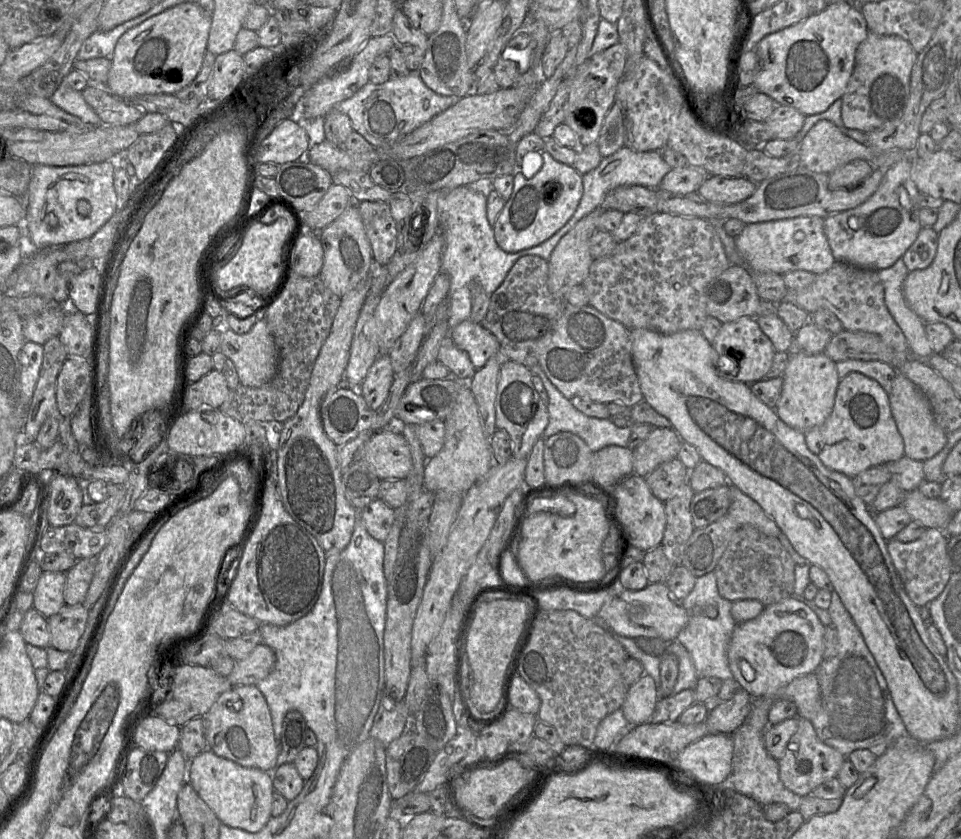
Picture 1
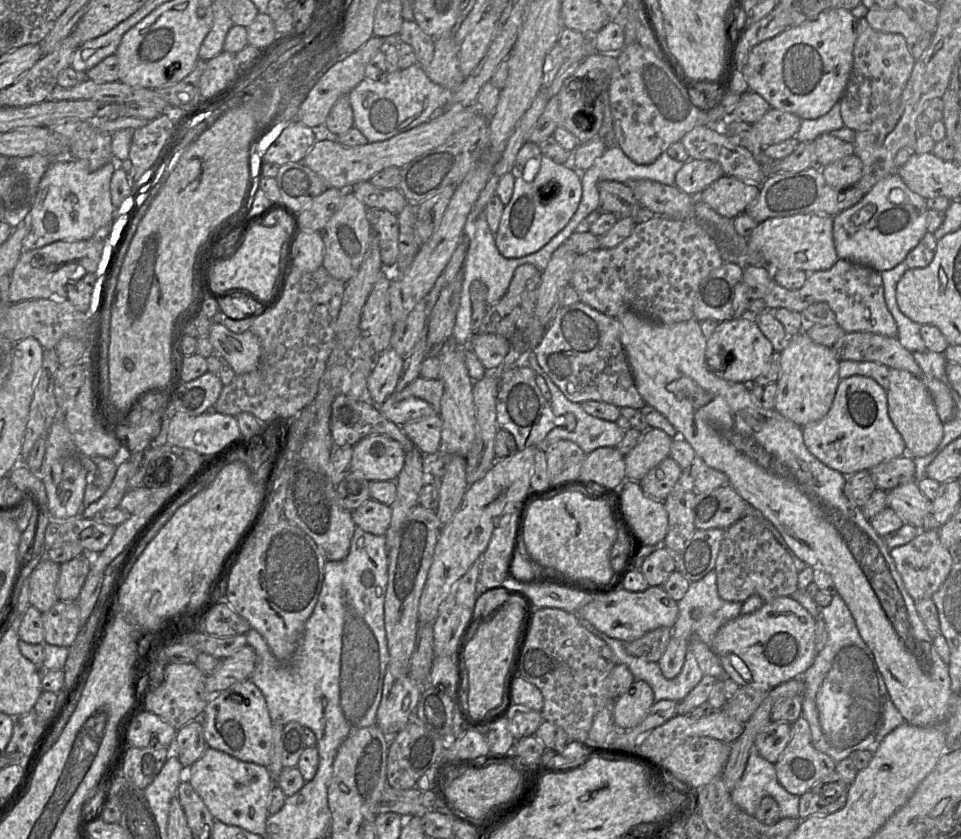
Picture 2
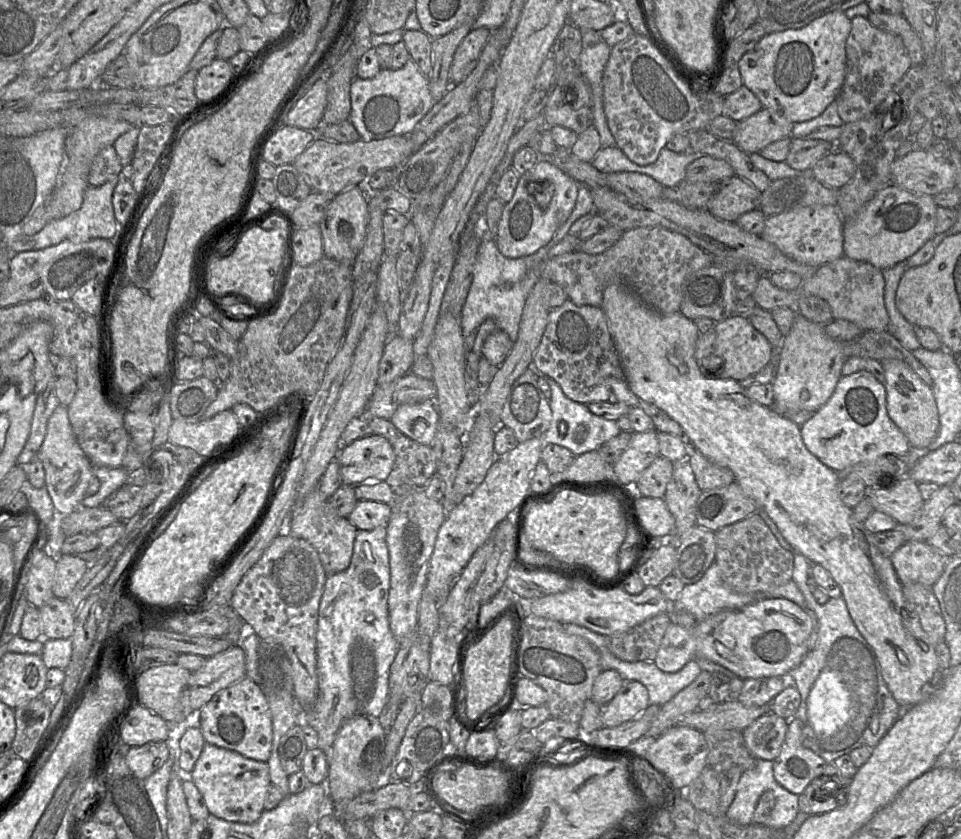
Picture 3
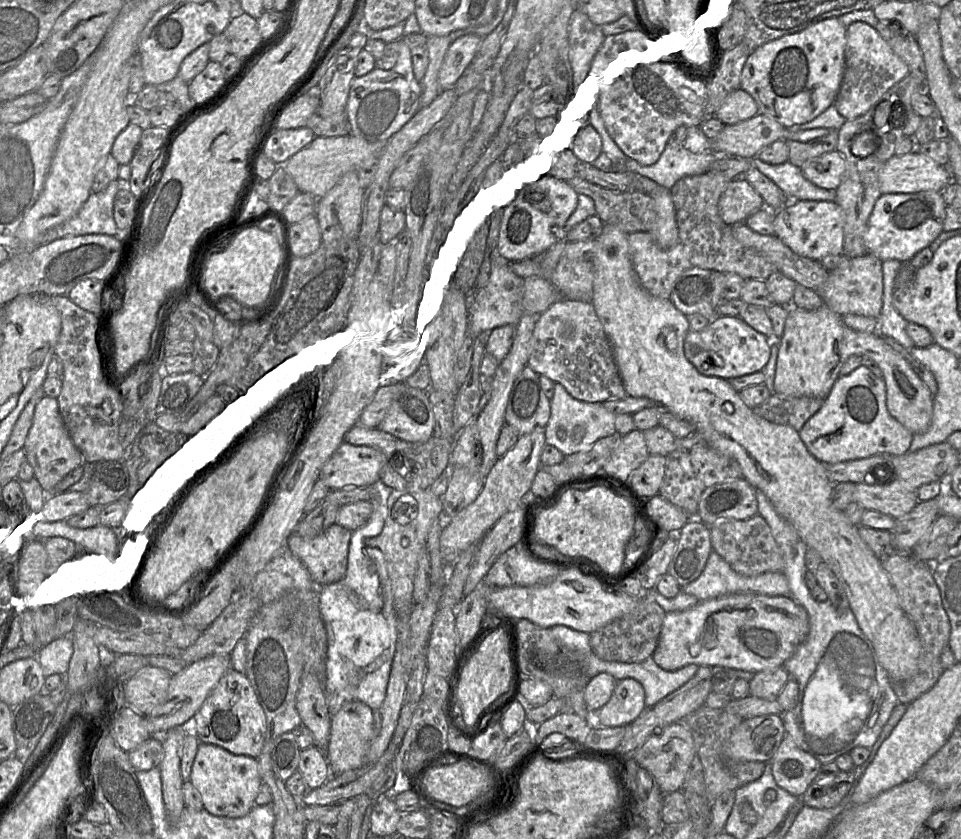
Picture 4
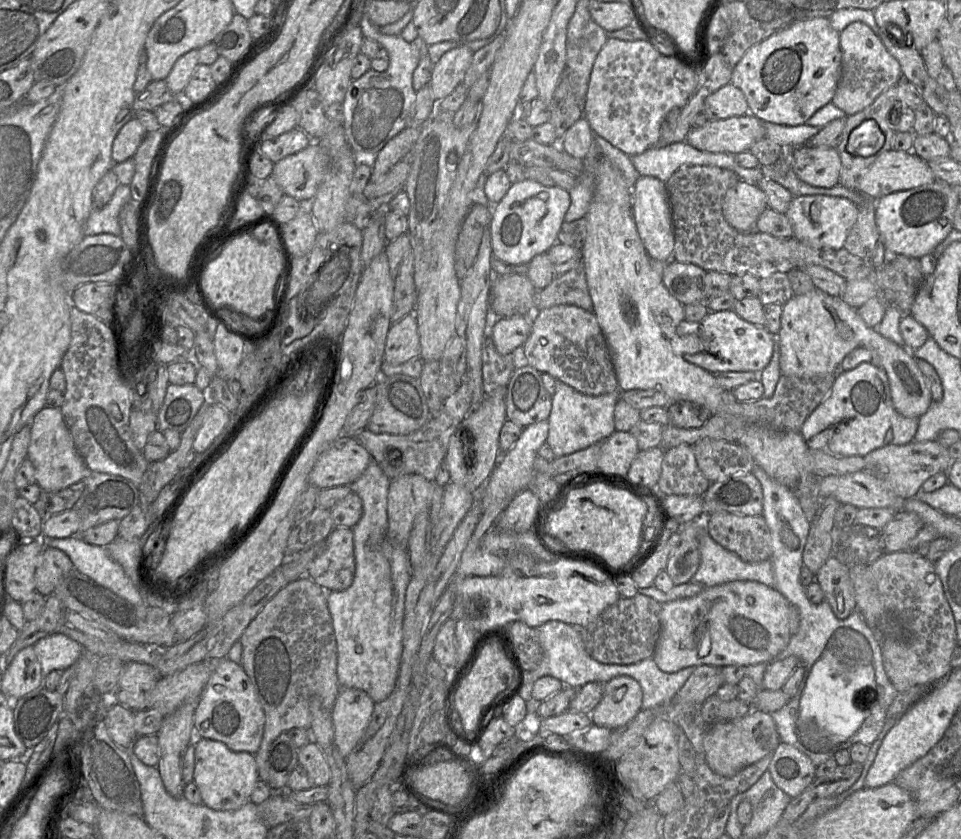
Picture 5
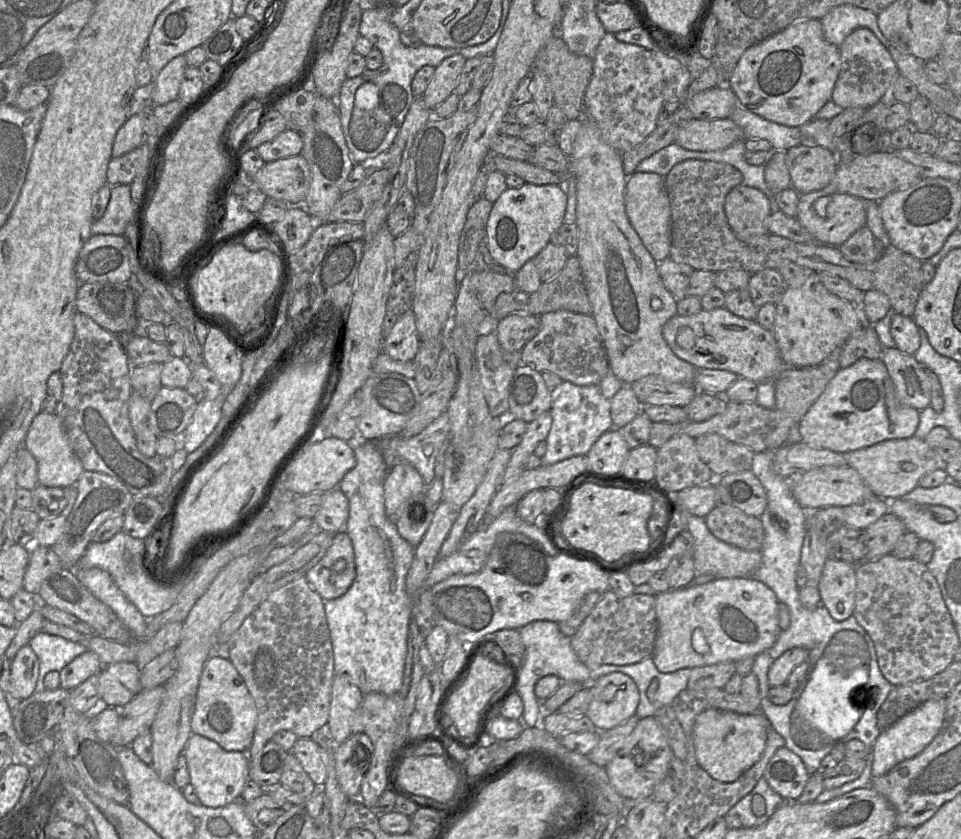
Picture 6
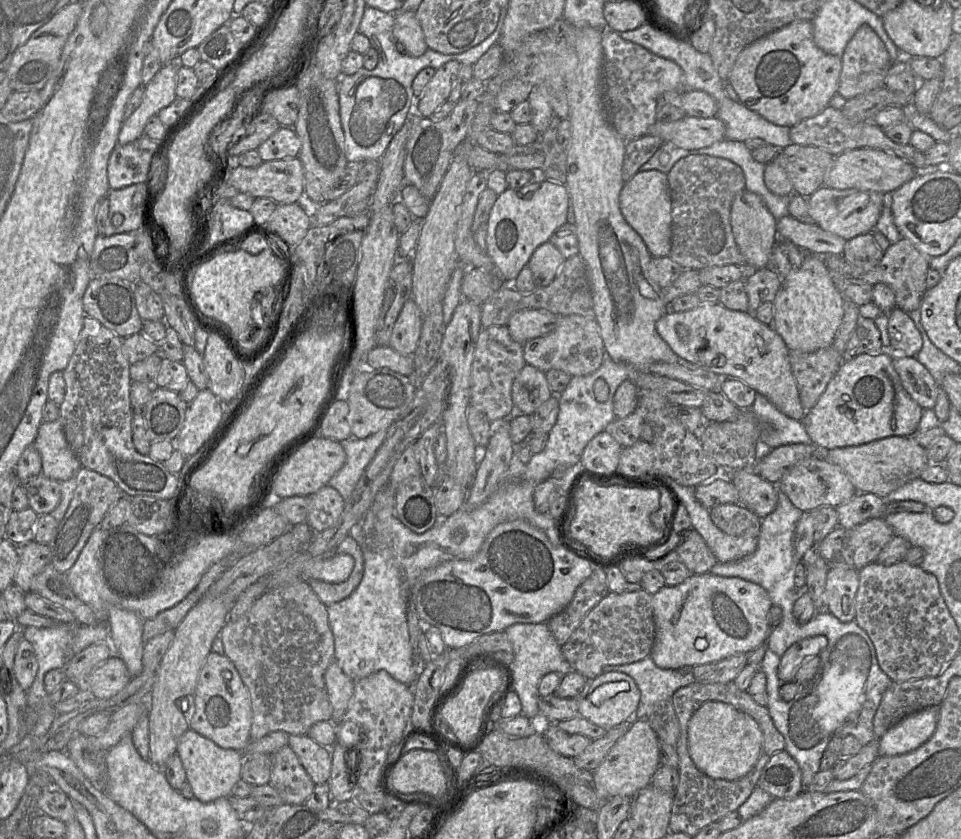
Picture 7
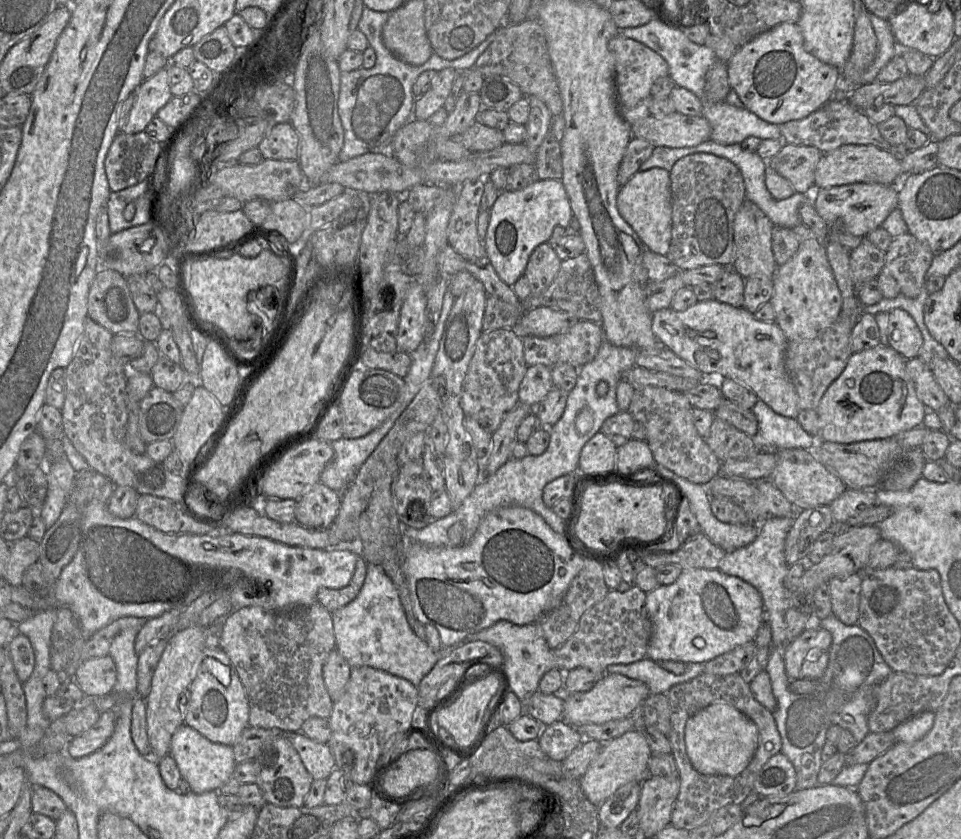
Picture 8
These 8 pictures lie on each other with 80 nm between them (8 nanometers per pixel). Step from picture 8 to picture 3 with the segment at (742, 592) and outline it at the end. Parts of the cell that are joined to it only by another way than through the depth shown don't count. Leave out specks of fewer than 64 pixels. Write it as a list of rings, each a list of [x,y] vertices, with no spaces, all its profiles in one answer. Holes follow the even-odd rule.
[[[765,598],[739,609],[723,610],[697,623],[692,629],[671,623],[661,641],[656,666],[663,672],[676,673],[689,661],[705,658],[722,665],[740,679],[761,677],[787,677],[809,651],[809,639],[813,631],[813,619],[796,603],[785,598]]]

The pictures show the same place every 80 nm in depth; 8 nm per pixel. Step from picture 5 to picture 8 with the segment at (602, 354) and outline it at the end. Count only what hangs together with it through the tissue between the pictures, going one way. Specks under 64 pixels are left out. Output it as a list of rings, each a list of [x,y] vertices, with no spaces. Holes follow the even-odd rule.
[[[575,320],[564,332],[549,337],[526,336],[522,338],[523,354],[527,366],[544,365],[551,368],[558,364],[569,364],[580,369],[594,360],[604,342],[603,329],[599,323]]]

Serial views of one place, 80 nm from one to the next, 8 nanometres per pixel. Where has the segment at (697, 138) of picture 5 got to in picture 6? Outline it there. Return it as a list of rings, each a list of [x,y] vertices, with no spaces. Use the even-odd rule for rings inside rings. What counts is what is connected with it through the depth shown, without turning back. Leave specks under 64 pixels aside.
[[[730,118],[691,119],[678,125],[675,143],[686,150],[717,151],[738,140],[745,140],[742,129]]]

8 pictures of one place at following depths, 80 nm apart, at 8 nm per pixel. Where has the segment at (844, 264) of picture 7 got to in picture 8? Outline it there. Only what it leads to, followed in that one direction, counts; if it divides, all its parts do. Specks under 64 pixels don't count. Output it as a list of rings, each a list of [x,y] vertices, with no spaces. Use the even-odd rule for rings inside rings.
[[[909,232],[895,237],[885,255],[885,264],[882,270],[887,270],[897,281],[900,293],[909,298],[917,297],[925,286],[926,273],[931,266],[935,253],[929,246]]]

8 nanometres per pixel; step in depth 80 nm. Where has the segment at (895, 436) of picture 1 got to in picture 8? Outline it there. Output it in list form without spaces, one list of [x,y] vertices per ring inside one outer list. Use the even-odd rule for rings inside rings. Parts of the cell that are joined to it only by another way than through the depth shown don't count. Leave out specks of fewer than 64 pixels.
[[[888,344],[853,353],[840,376],[831,383],[819,403],[819,441],[851,444],[892,438],[923,424],[926,407],[918,399],[915,386],[906,371],[906,359]]]

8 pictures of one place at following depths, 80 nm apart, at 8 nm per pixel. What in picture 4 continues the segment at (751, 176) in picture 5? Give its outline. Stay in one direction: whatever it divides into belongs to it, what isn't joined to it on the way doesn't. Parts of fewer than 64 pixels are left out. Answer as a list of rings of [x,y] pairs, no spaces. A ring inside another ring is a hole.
[[[667,144],[654,164],[644,166],[625,155],[624,166],[626,171],[639,173],[670,189],[685,176],[708,171],[716,158],[717,154],[713,151],[694,153],[684,146]]]

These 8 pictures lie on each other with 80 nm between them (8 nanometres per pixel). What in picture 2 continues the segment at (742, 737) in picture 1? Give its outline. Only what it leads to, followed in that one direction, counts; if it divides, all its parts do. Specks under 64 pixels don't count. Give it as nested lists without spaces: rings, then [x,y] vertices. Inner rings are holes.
[[[753,745],[743,775],[731,792],[731,797],[737,807],[754,816],[765,796],[771,796],[776,800],[781,819],[800,819],[800,796],[787,792],[780,785],[775,764],[764,759]]]

